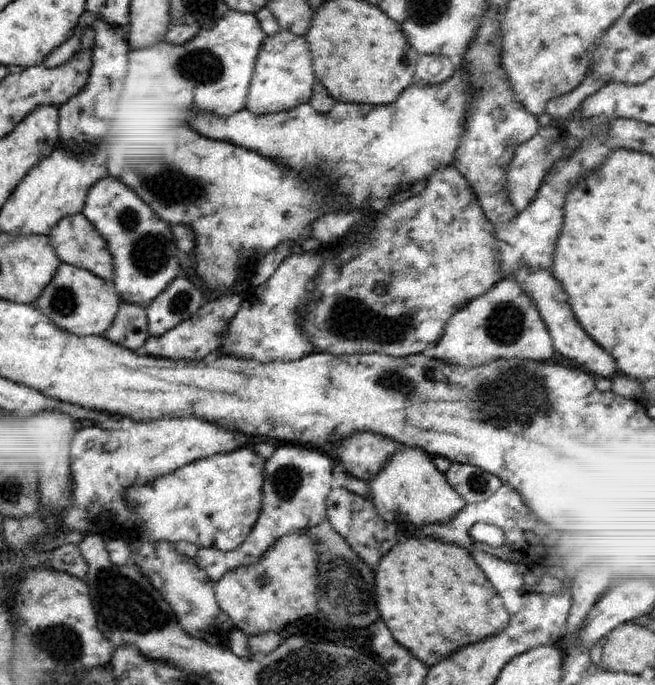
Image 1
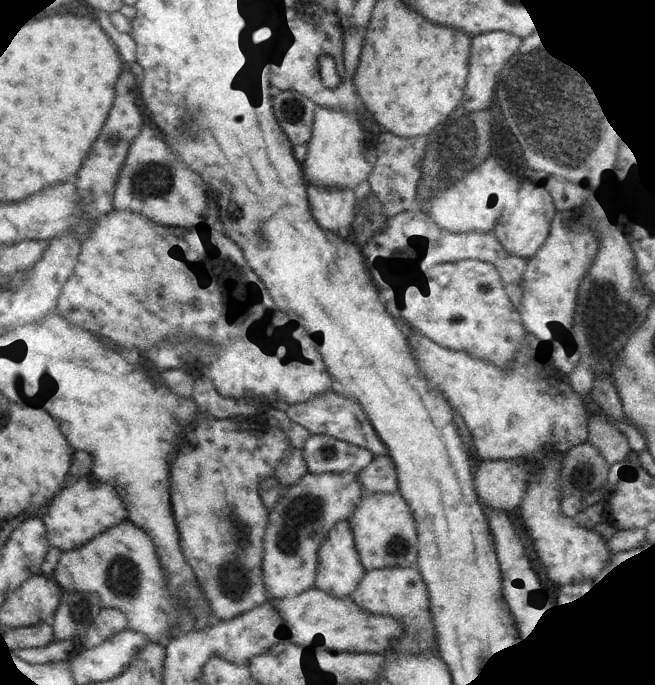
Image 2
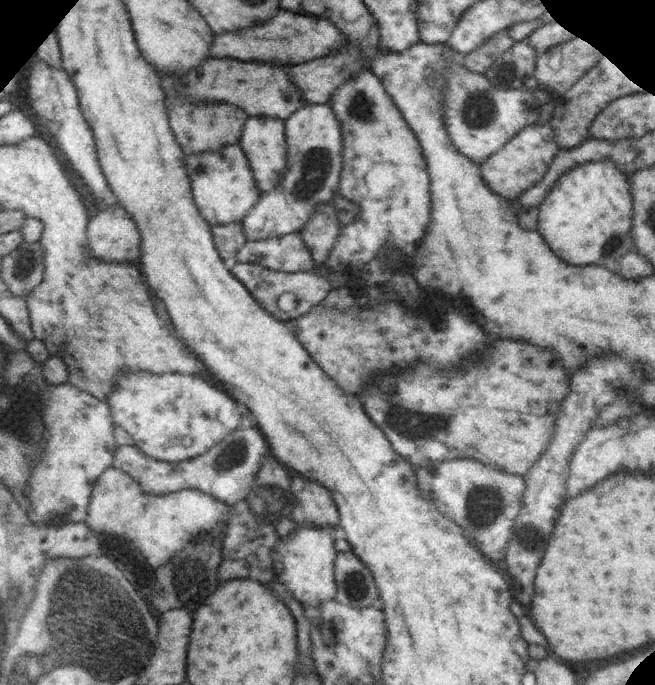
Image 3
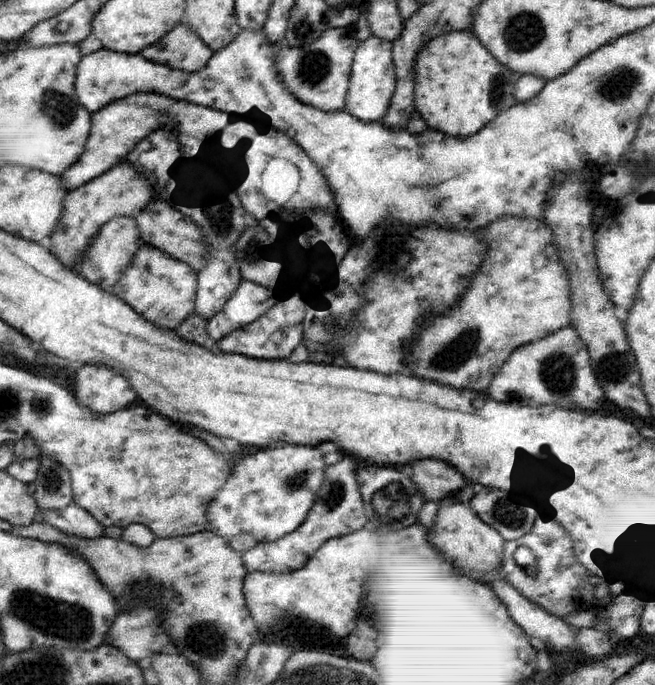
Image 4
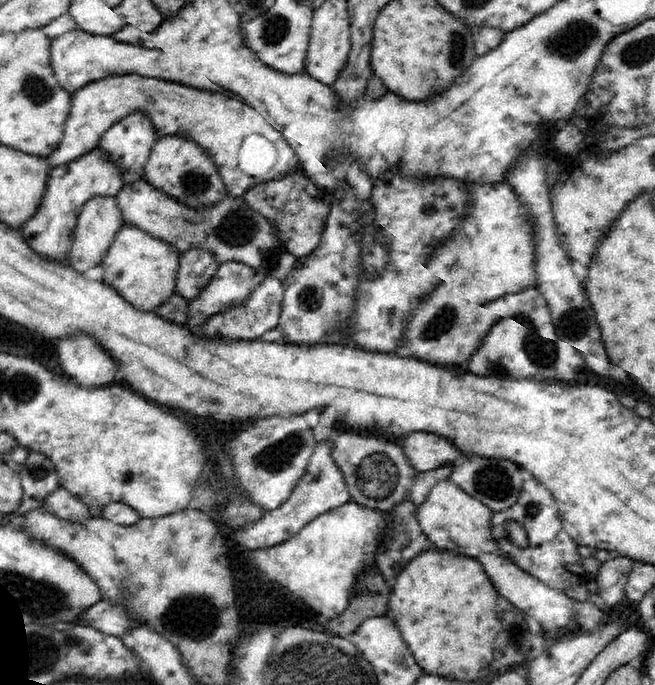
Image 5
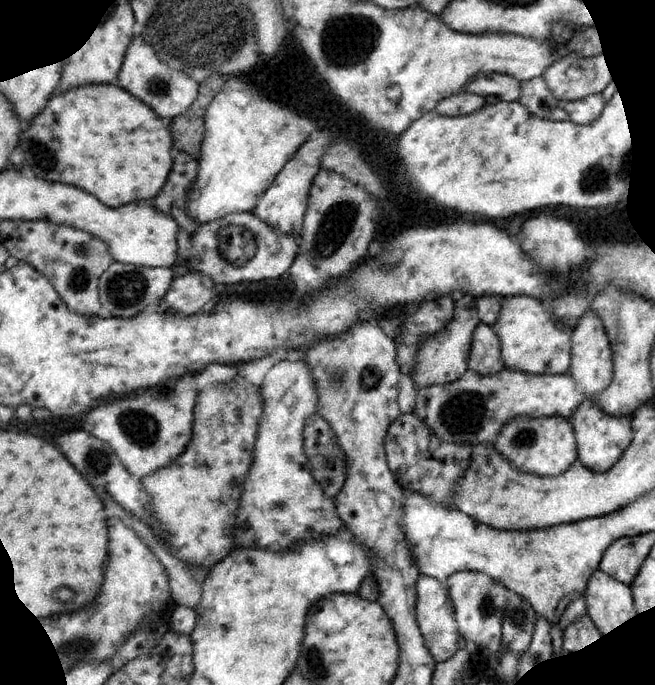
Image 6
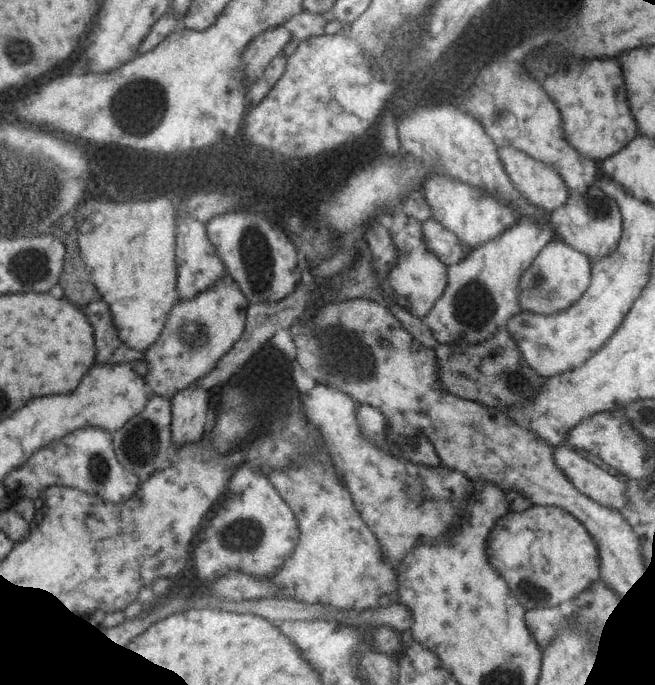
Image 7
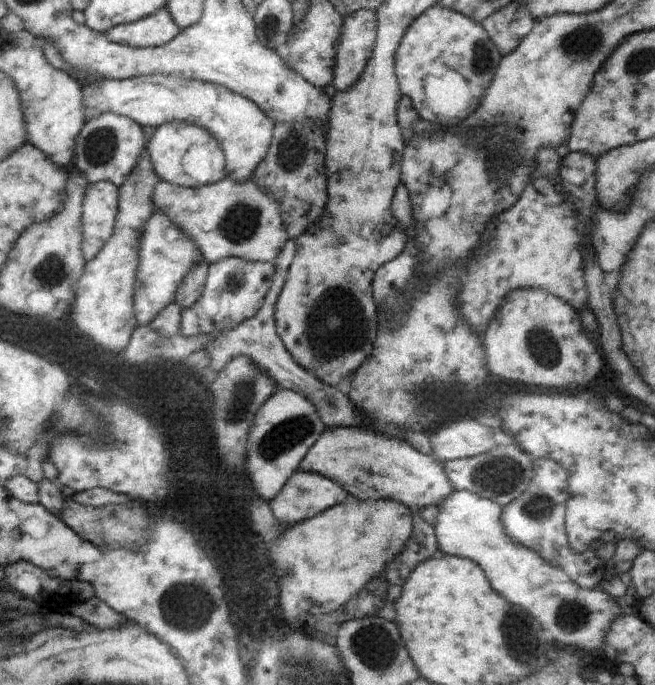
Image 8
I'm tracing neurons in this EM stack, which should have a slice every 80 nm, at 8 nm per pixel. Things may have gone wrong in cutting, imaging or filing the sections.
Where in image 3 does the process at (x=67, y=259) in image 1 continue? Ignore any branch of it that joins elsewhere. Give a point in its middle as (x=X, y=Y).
(x=264, y=141)

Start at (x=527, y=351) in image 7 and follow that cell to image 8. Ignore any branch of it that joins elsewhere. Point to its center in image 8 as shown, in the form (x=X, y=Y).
(x=245, y=131)

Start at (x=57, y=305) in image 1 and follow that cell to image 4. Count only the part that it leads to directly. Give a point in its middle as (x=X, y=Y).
(x=163, y=289)

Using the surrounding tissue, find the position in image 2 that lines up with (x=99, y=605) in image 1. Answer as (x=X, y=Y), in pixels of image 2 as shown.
(x=619, y=339)

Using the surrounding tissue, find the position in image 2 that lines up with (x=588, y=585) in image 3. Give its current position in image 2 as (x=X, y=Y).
(x=61, y=85)

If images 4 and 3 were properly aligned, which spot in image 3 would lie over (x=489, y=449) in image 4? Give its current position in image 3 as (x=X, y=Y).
(x=383, y=523)

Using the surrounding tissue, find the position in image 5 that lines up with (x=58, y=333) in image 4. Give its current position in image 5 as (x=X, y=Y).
(x=35, y=314)

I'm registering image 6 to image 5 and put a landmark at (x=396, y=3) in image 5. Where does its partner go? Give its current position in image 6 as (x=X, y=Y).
(x=395, y=678)

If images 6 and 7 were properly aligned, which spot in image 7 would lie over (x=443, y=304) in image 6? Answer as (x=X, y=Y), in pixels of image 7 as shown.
(x=387, y=236)

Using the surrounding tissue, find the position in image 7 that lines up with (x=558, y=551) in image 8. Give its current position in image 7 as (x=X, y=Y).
(x=45, y=473)

